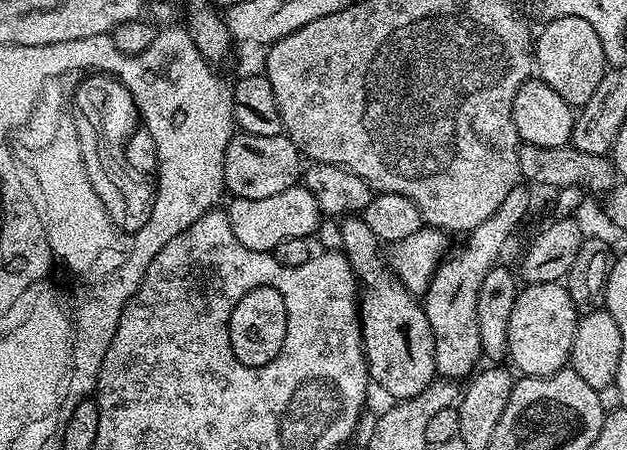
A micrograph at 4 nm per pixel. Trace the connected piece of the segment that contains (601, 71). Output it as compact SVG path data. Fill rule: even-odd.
M563 16L550 19L543 31L538 31L533 42L533 53L535 55L534 69L538 77L561 100L568 102L572 108L582 108L587 101L597 92L597 84L609 69L605 48L601 48L601 40L597 32L593 32L593 24L588 24L577 16Z

